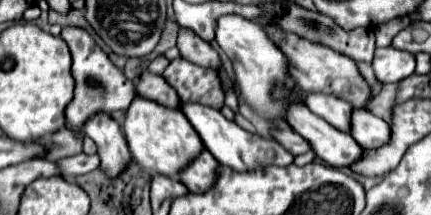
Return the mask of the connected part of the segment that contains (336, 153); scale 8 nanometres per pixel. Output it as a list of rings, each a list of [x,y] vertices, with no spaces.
[[[292,103],[286,119],[296,133],[314,145],[314,153],[332,167],[350,167],[364,155],[364,149],[352,135],[334,129],[302,103]]]

